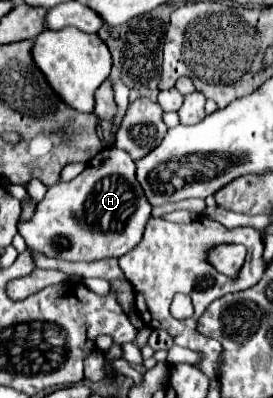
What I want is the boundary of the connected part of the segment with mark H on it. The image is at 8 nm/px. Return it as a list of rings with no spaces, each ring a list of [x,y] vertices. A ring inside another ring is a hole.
[[[110,146],[98,152],[98,156],[88,162],[88,168],[74,180],[48,188],[44,200],[38,202],[34,216],[18,224],[18,232],[26,240],[28,248],[50,258],[94,262],[120,258],[130,252],[130,248],[142,240],[146,220],[152,218],[150,212],[152,206],[136,180],[134,160],[128,152]]]

